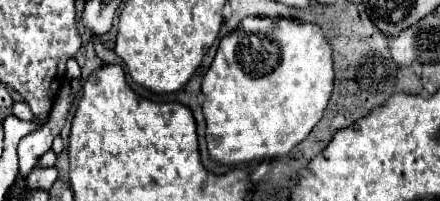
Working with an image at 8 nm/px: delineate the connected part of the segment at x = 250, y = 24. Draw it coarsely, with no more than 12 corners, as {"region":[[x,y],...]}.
{"region":[[247,18],[203,76],[215,164],[285,158],[321,120],[331,46]]}

